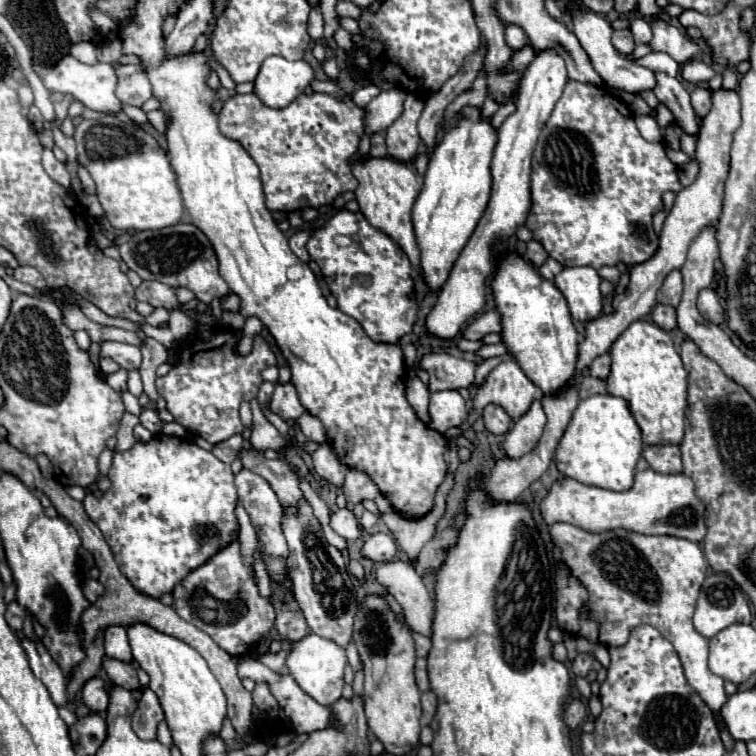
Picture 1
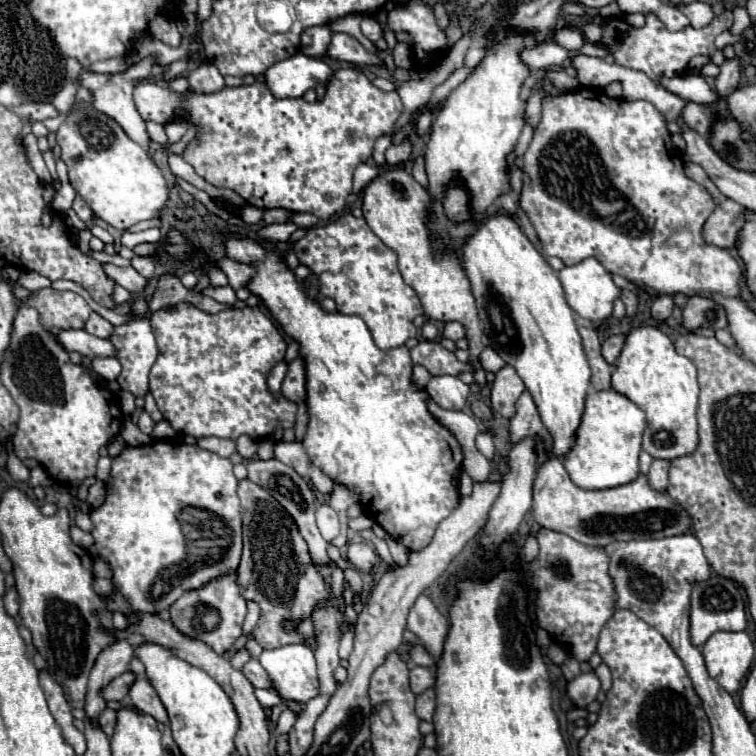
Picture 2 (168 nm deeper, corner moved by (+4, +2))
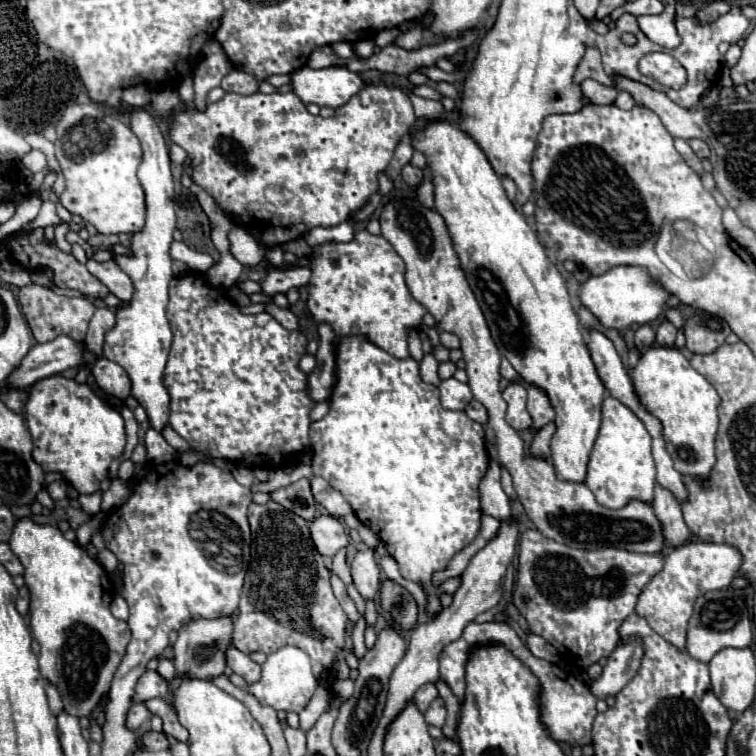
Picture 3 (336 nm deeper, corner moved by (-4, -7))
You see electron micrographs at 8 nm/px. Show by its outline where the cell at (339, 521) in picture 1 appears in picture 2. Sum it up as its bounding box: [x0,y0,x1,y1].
[316,504,340,540]

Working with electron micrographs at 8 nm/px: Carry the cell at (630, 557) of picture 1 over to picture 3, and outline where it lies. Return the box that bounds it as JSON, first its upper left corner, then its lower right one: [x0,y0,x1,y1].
[636,543,742,649]

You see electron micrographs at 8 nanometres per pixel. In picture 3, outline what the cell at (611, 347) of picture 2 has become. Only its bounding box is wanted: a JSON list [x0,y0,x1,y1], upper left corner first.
[634,325,656,349]

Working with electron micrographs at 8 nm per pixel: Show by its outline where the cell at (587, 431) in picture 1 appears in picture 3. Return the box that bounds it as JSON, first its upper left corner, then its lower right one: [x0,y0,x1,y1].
[586,397,656,509]

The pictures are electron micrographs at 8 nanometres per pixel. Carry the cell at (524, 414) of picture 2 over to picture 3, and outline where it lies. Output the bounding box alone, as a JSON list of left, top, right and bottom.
[528,385,556,429]

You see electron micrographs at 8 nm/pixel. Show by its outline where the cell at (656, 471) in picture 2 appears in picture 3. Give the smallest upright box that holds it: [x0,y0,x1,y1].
[652,485,690,549]

